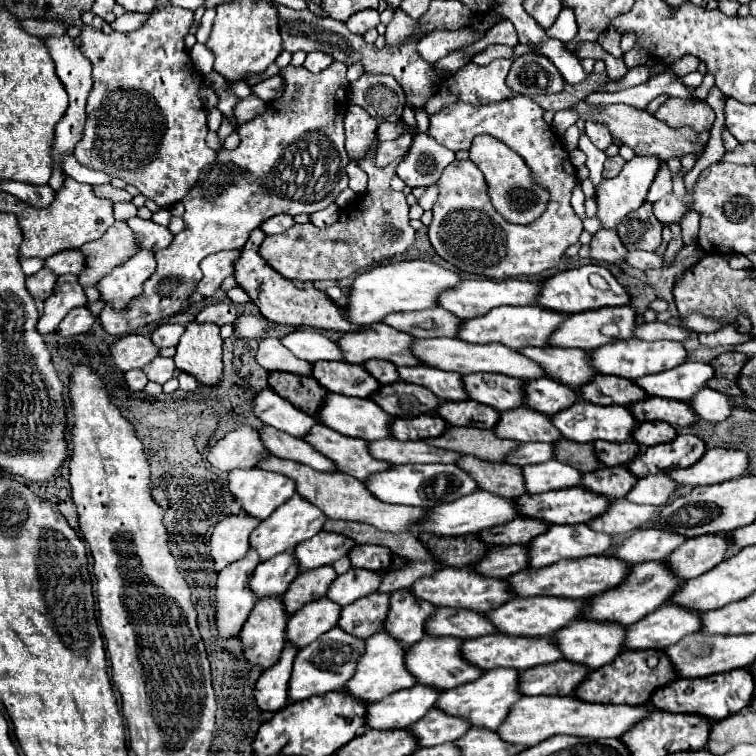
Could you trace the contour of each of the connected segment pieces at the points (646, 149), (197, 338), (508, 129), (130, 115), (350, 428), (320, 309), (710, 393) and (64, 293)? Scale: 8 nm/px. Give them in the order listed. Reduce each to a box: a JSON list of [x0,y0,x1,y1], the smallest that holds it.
[[571,100,703,160],[173,322,221,384],[428,96,583,280],[73,6,217,208],[319,394,393,442],[235,228,363,332],[689,388,733,422],[37,274,87,336]]

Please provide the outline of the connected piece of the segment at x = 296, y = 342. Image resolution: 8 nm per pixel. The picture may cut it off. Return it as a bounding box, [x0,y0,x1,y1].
[281,330,343,362]

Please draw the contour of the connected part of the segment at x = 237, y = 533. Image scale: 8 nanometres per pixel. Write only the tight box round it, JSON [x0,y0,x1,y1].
[211,514,259,572]

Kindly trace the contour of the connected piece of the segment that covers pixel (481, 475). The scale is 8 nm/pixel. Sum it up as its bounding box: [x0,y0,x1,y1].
[457,456,525,498]

